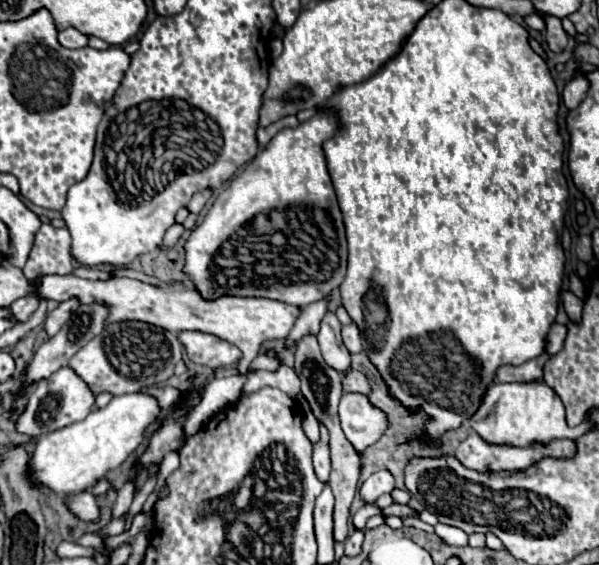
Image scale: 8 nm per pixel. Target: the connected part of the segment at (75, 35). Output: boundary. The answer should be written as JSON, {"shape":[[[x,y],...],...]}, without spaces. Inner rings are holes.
{"shape":[[[66,28],[66,30],[60,30],[58,32],[58,40],[62,46],[66,48],[84,48],[88,44],[88,36],[74,30],[74,28]]]}

